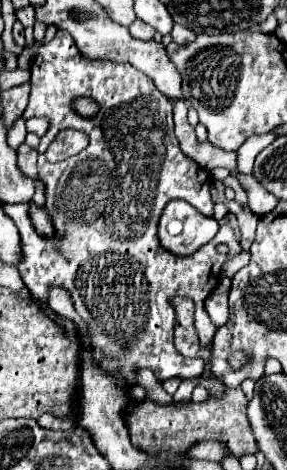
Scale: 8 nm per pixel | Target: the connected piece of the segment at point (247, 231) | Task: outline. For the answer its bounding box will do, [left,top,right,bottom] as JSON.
[227,202,259,250]

